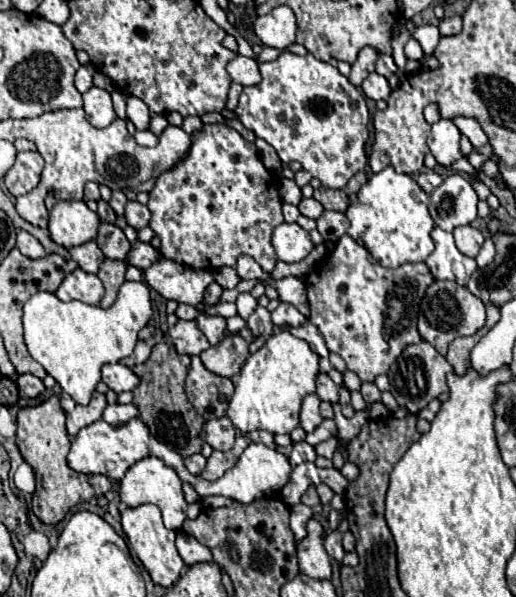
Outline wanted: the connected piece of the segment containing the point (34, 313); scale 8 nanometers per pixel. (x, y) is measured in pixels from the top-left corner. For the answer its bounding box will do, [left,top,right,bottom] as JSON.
[23,281,153,405]

